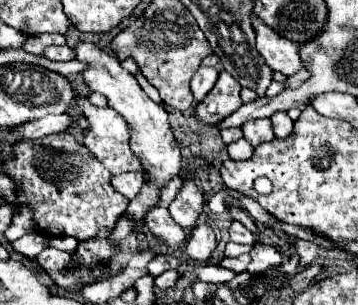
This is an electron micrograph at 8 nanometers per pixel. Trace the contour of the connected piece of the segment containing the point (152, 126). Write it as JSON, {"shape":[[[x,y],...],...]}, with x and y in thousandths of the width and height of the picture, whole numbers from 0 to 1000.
{"shape":[[[221,134],[215,154],[204,161],[209,174],[209,193],[215,200],[232,200],[243,207],[243,226],[232,233],[232,252],[237,252],[237,272],[254,298],[271,298],[282,311],[299,318],[304,344],[366,410],[366,495],[388,515],[388,528],[399,534],[405,561],[416,567],[416,600],[399,607],[388,646],[366,652],[360,666],[360,685],[349,705],[372,711],[383,725],[383,738],[399,725],[399,705],[411,698],[411,679],[433,672],[433,652],[439,652],[439,620],[466,600],[466,587],[478,587],[483,574],[500,567],[500,548],[506,548],[506,508],[500,508],[500,475],[478,436],[478,410],[472,410],[472,384],[466,384],[466,364],[450,357],[439,338],[427,338],[411,305],[394,292],[394,279],[383,272],[383,259],[332,213],[332,200],[304,180],[299,167],[277,161],[271,148],[260,141],[237,141],[237,134]]]}

